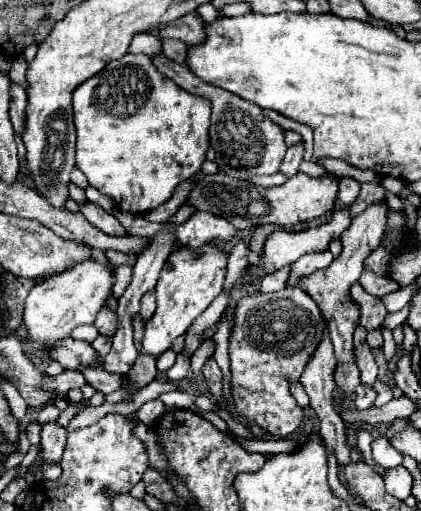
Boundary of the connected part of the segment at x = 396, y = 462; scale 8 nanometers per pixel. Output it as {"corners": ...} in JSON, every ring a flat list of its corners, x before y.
{"corners":[[380,436,372,442,372,458,384,468,396,468,402,464,402,454,398,454,398,450,390,448,384,436]]}

